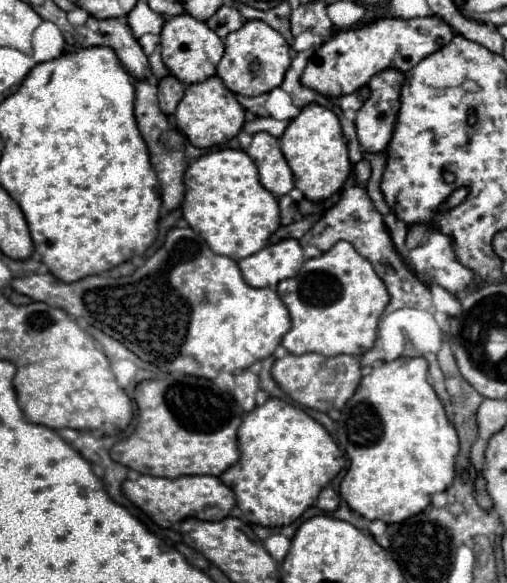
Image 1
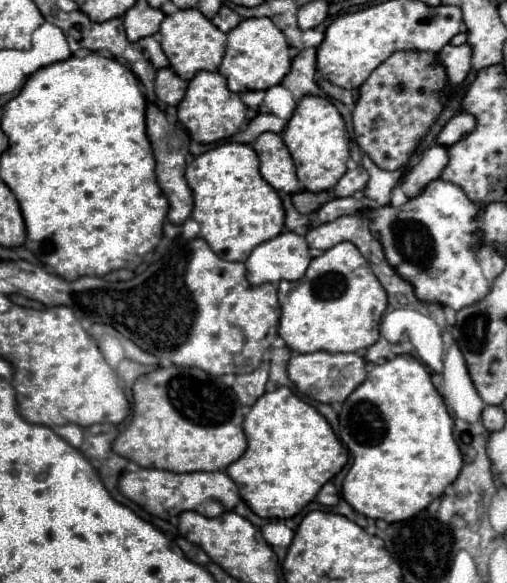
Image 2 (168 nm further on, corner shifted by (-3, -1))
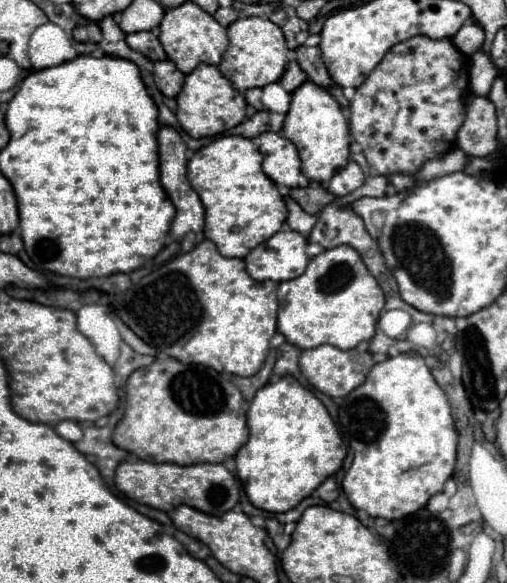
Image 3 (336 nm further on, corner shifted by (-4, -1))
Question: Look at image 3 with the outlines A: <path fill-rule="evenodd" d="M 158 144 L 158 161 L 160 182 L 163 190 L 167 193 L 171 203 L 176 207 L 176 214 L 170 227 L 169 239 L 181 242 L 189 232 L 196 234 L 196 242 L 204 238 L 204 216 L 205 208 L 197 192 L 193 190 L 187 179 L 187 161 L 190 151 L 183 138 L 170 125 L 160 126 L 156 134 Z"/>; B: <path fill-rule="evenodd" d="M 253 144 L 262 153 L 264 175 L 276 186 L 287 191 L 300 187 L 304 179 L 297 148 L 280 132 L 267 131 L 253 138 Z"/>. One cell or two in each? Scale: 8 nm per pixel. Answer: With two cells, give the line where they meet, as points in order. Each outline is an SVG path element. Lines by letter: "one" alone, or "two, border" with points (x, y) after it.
A: one
B: one

